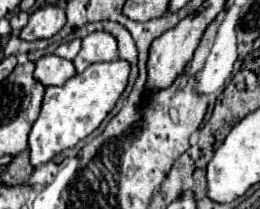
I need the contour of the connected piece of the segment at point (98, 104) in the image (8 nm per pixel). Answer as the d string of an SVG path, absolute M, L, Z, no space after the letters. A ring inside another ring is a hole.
M121 58L111 62L95 62L81 74L69 78L63 86L49 86L43 96L41 114L35 120L29 134L31 164L37 168L49 162L55 154L75 146L79 140L87 138L93 130L97 130L99 124L105 120L105 116L113 110L113 106L121 98L129 80L129 72L131 64Z

